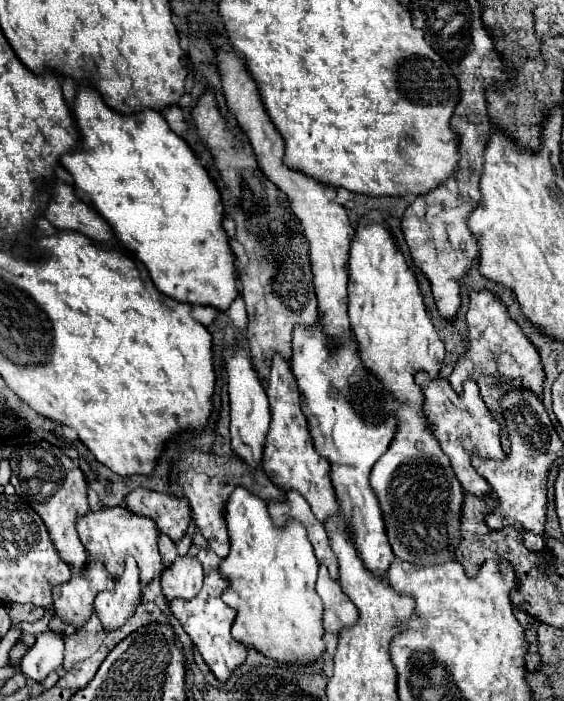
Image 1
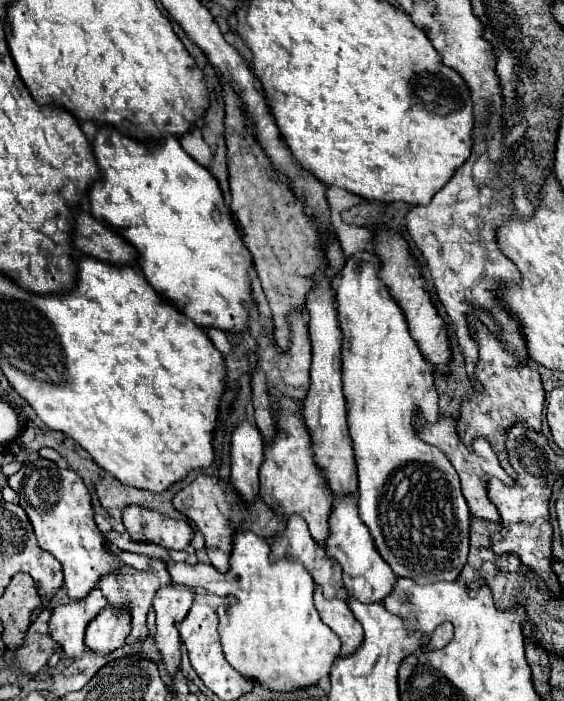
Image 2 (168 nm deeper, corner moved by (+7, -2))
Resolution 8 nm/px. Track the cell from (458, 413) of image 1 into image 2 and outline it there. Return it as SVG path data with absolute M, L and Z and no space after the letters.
M440 416L432 424L428 424L424 418L420 418L420 428L422 428L422 440L428 442L428 444L432 444L432 446L436 446L436 448L440 448L446 454L446 458L452 462L452 466L456 468L456 472L460 476L460 482L462 482L462 494L464 494L464 498L466 498L466 502L470 506L472 516L478 516L478 518L484 518L484 520L492 520L492 522L500 522L500 516L498 516L496 506L486 496L486 482L492 476L498 478L498 480L502 480L502 482L506 482L506 484L512 484L514 480L500 468L498 458L492 452L492 448L486 442L486 438L478 436L478 438L472 440L470 446L466 446L460 440L458 432L456 432L454 418L450 418L450 416Z

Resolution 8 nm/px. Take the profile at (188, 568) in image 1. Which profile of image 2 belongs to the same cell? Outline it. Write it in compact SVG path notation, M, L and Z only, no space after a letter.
M168 582L164 588L158 588L154 596L156 610L156 644L162 652L164 666L174 674L180 666L180 636L176 624L184 620L192 606L194 592L188 586Z

